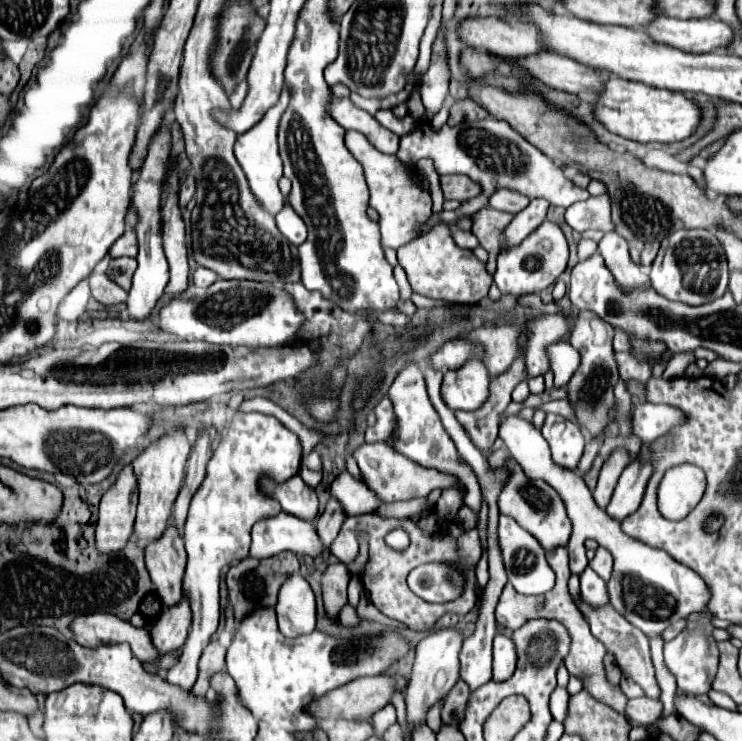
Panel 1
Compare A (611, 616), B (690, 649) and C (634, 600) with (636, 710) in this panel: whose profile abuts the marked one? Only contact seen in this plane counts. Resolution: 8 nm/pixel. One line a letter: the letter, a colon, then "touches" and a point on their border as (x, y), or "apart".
A: touches (651, 698)
B: apart
C: touches (662, 708)

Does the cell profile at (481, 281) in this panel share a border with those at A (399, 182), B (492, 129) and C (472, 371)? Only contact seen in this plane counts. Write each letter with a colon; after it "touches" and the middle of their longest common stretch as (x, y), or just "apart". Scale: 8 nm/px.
A: touches (408, 241)
B: touches (431, 228)
C: apart

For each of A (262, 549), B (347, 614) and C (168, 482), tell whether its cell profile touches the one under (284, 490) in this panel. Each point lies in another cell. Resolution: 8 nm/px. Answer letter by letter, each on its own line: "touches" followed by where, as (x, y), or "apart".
A: touches (297, 516)
B: apart
C: apart

